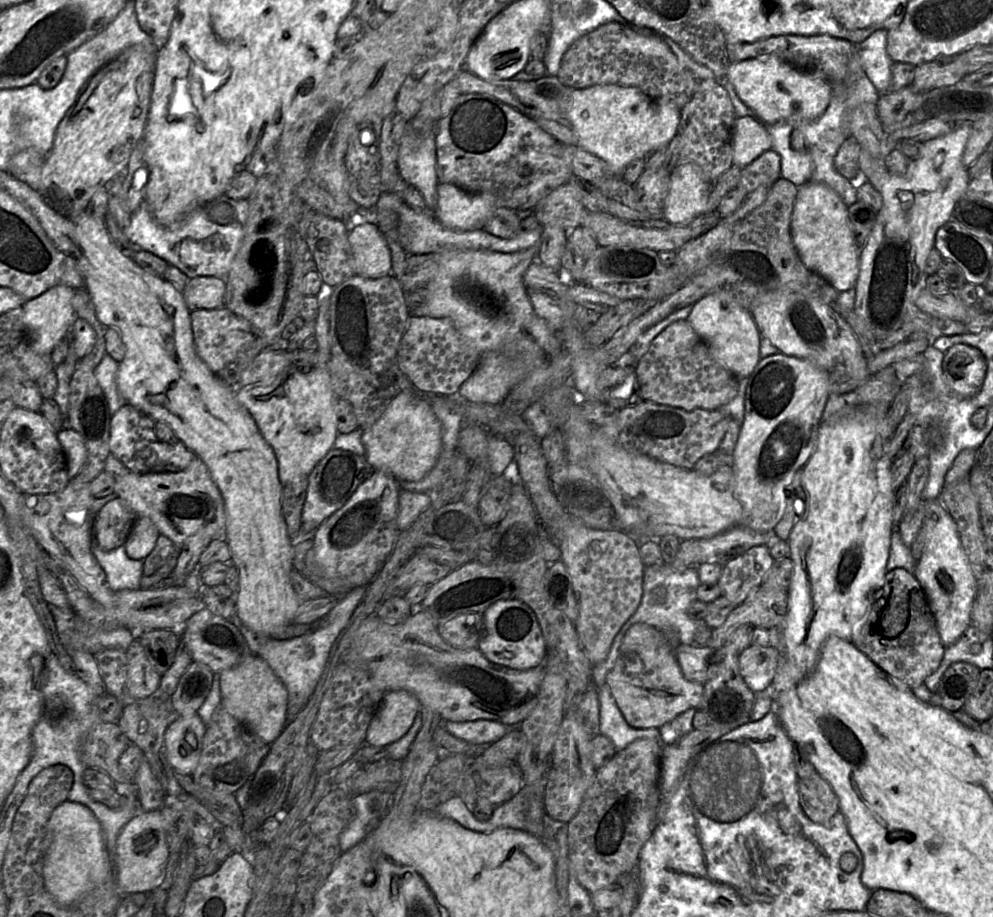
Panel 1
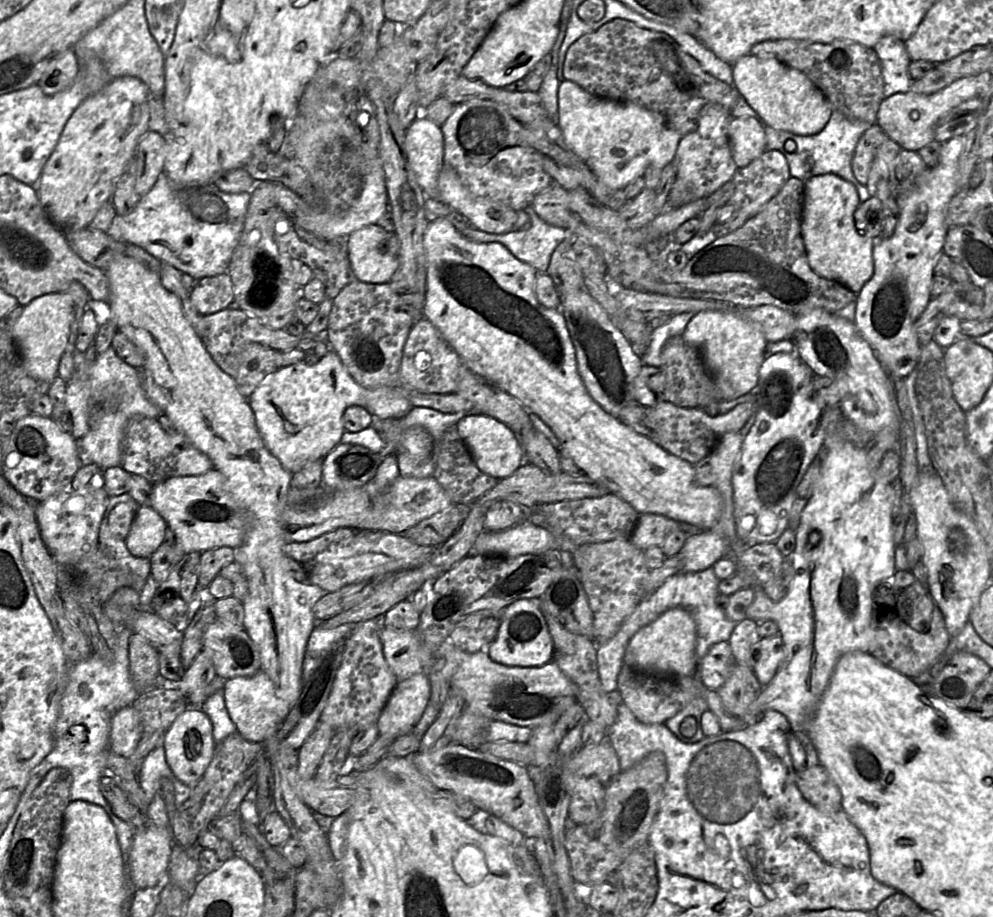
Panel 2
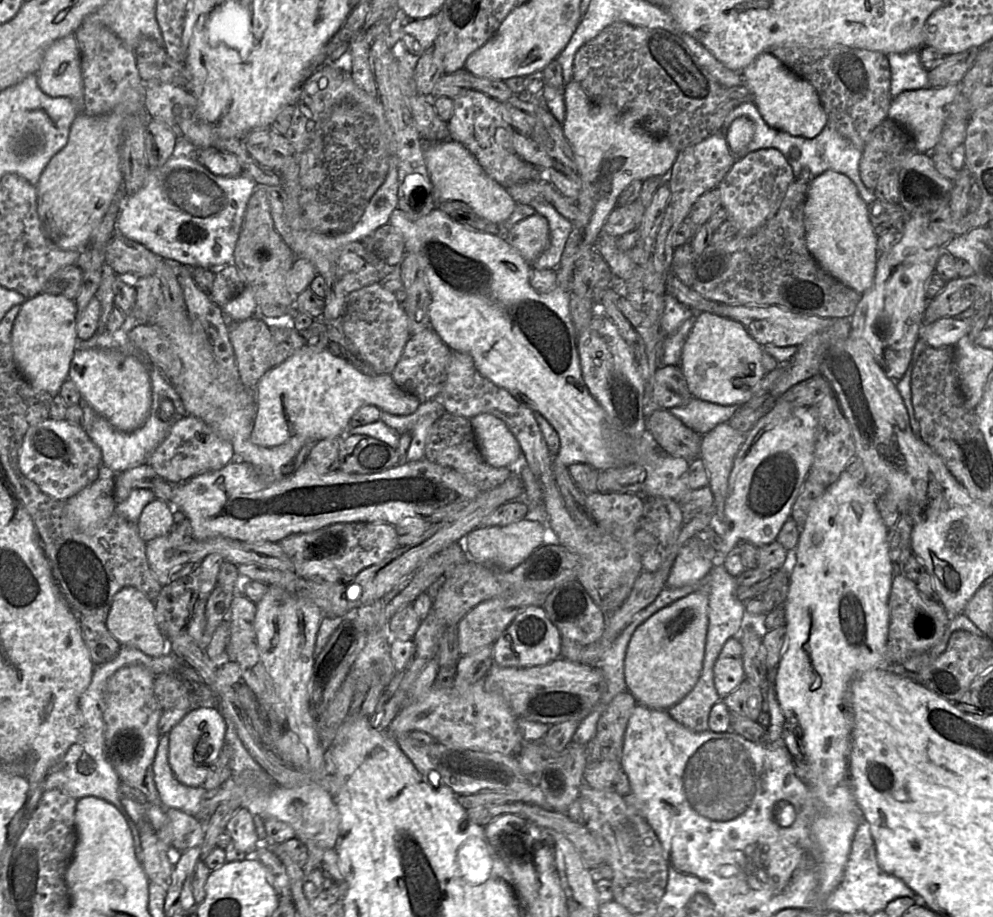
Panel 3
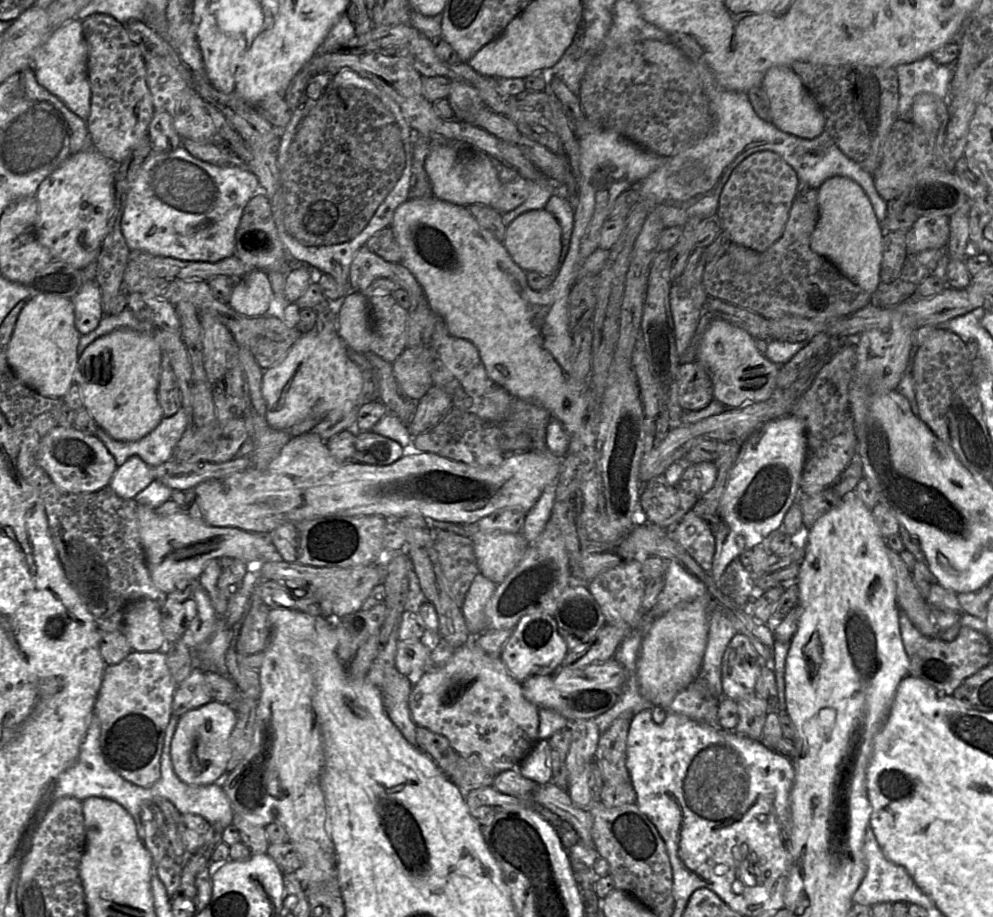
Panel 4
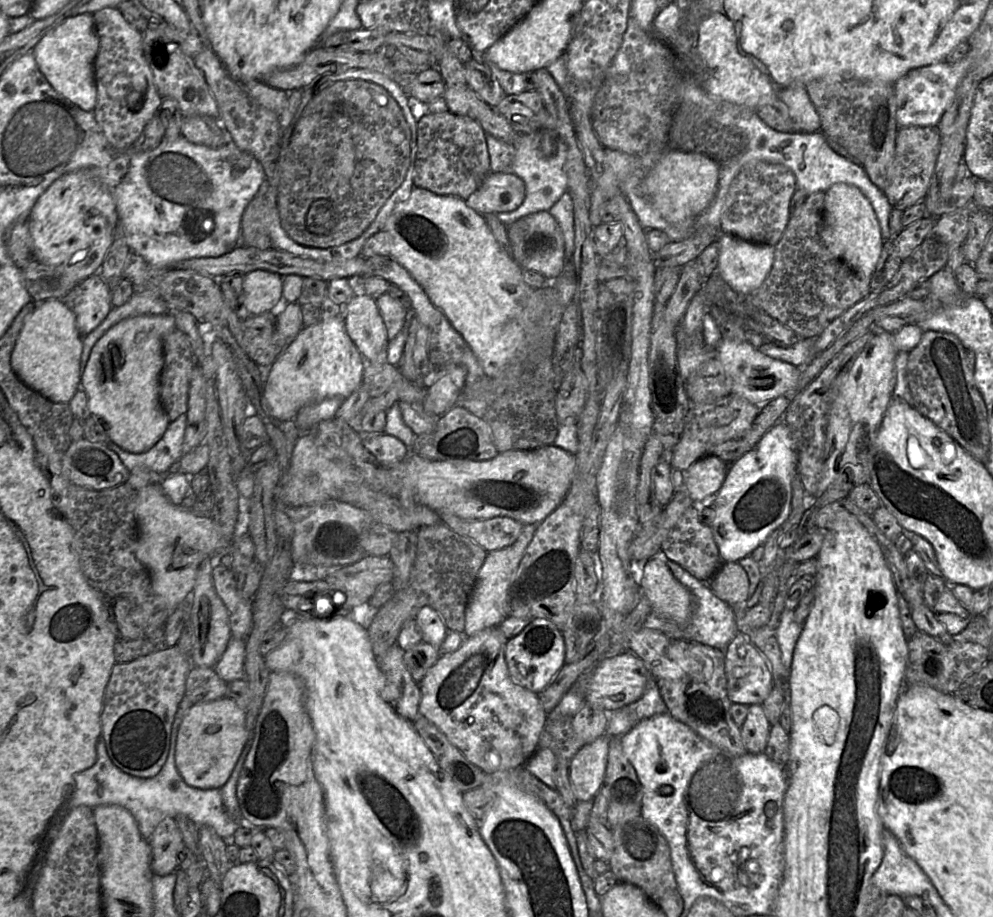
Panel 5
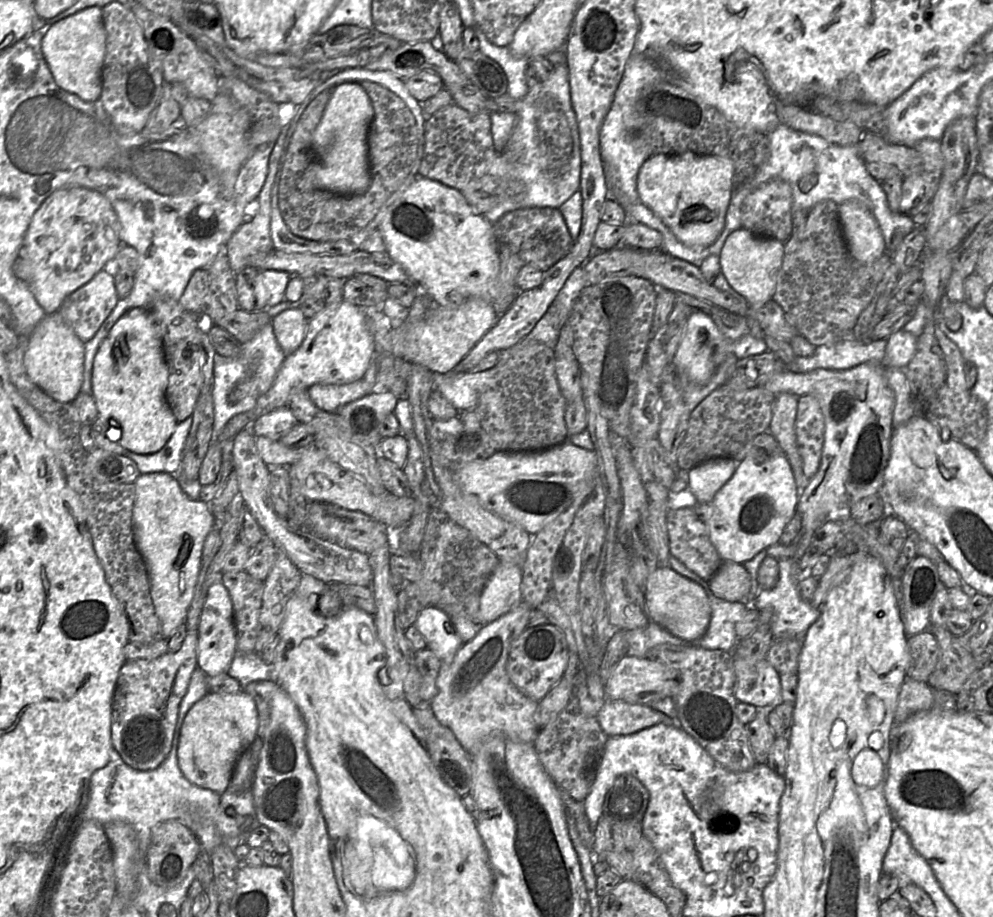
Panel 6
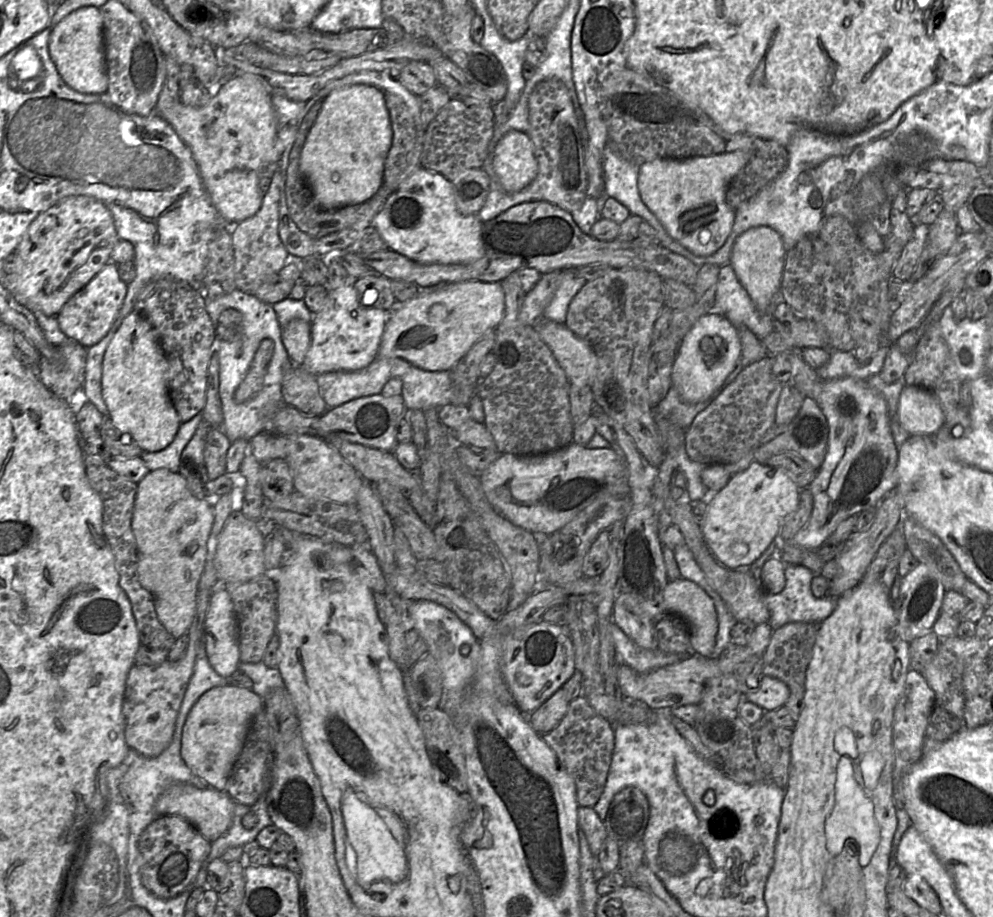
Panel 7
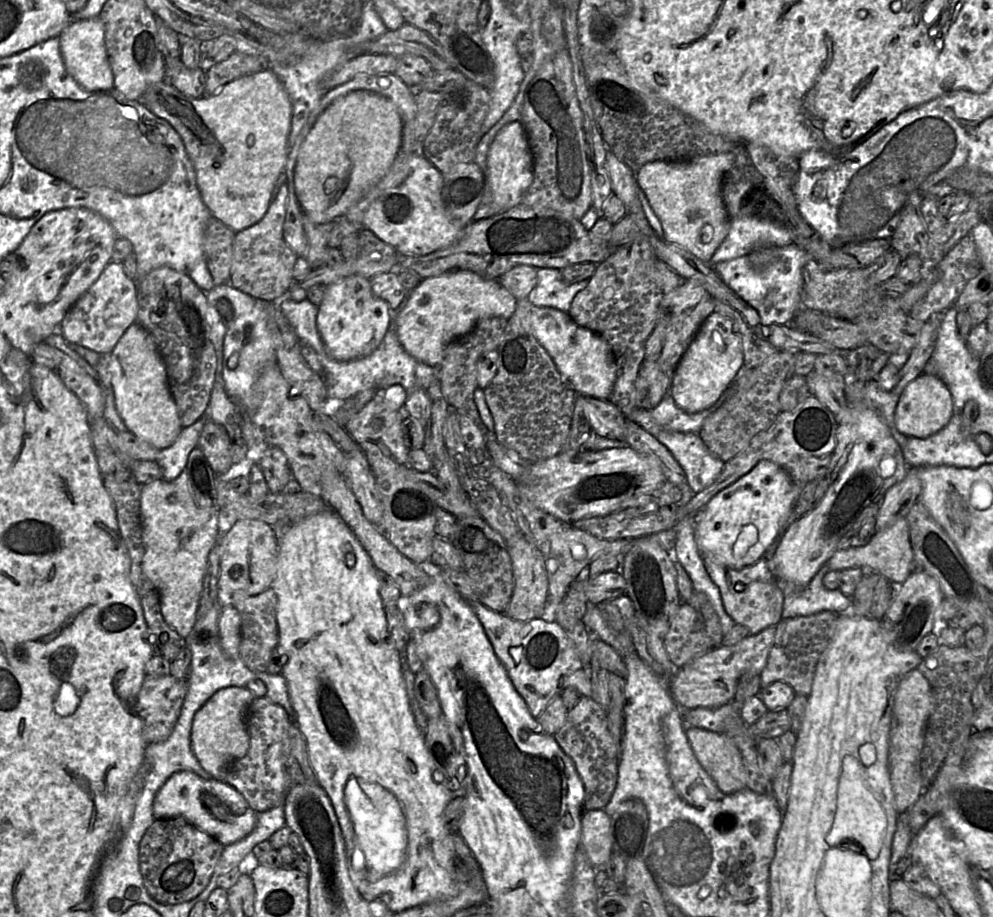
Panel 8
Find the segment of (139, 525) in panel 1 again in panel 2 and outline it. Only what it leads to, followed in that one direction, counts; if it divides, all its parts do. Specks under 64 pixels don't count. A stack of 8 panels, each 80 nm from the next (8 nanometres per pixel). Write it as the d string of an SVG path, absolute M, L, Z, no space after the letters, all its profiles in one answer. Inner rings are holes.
M147 503L140 506L125 539L127 550L136 557L149 558L162 544L168 530L162 516Z

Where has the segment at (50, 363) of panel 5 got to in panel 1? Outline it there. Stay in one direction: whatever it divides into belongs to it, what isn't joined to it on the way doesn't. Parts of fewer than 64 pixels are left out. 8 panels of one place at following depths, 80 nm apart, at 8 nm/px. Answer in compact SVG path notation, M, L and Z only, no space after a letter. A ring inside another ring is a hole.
M57 285L25 301L22 306L27 335L31 347L38 354L51 355L55 345L68 338L76 317L73 294L73 288Z

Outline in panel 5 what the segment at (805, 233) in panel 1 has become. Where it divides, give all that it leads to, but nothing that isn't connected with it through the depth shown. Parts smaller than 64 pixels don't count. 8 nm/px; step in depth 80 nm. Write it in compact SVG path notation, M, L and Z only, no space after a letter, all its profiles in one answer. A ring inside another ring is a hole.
M836 183L824 192L820 237L825 247L855 273L871 279L882 253L883 238L875 211L855 186Z

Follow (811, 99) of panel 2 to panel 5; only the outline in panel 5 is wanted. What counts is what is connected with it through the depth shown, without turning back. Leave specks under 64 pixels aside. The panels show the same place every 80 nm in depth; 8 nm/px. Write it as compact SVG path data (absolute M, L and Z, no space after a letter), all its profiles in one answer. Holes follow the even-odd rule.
M793 85L781 90L778 99L789 109L797 132L815 133L821 129L821 121L806 88Z

